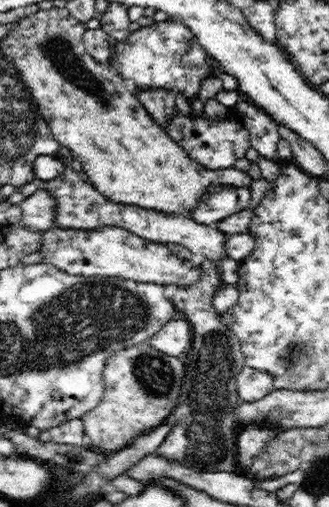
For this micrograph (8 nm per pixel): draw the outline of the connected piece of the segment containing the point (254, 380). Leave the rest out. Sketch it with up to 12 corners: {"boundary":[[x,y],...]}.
{"boundary":[[245,366],[237,376],[240,401],[275,390],[270,373]]}

